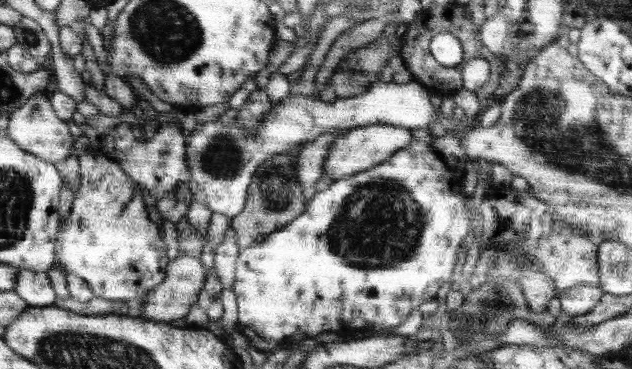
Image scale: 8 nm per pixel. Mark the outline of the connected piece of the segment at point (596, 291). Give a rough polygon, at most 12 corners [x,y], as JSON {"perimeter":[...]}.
{"perimeter":[[591,284],[557,293],[571,316],[589,313],[604,291]]}

